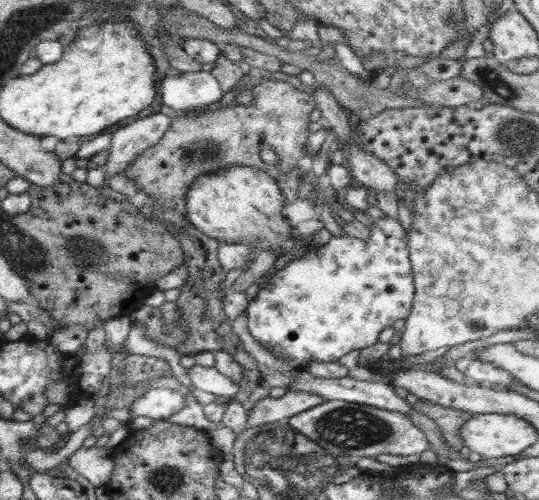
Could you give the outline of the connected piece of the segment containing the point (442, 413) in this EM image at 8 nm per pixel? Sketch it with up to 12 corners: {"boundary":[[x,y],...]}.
{"boundary":[[419,399],[415,411],[428,415],[443,441],[459,453],[460,428],[474,414]]}

